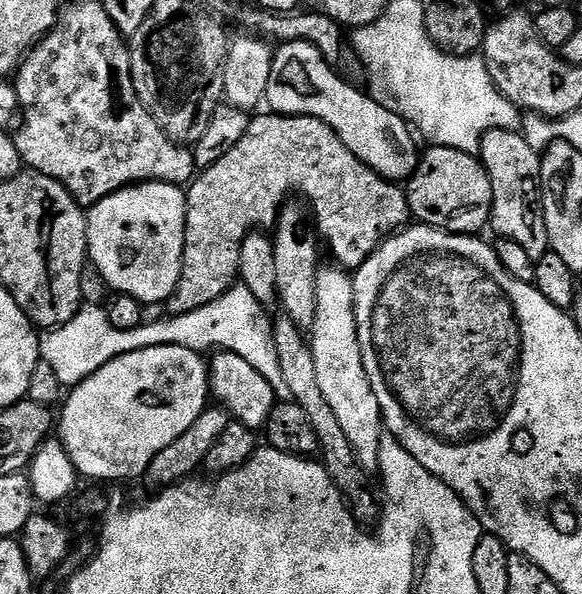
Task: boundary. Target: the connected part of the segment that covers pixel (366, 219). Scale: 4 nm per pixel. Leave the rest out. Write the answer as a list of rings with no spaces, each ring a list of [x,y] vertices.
[[[264,111],[261,117],[253,116],[249,120],[248,131],[243,139],[234,143],[234,147],[230,147],[230,151],[226,151],[222,159],[207,166],[187,186],[182,271],[176,292],[168,296],[166,302],[167,312],[171,316],[177,317],[190,311],[198,311],[198,307],[214,303],[214,299],[218,299],[232,288],[234,250],[257,226],[275,226],[280,210],[289,200],[288,192],[291,189],[301,193],[312,204],[312,213],[316,216],[316,229],[328,240],[328,249],[336,260],[333,262],[348,271],[359,269],[364,260],[387,237],[403,230],[410,221],[405,190],[399,184],[379,177],[370,166],[359,161],[350,151],[350,147],[342,143],[342,139],[326,122],[318,120],[317,117],[285,117],[283,113]]]

